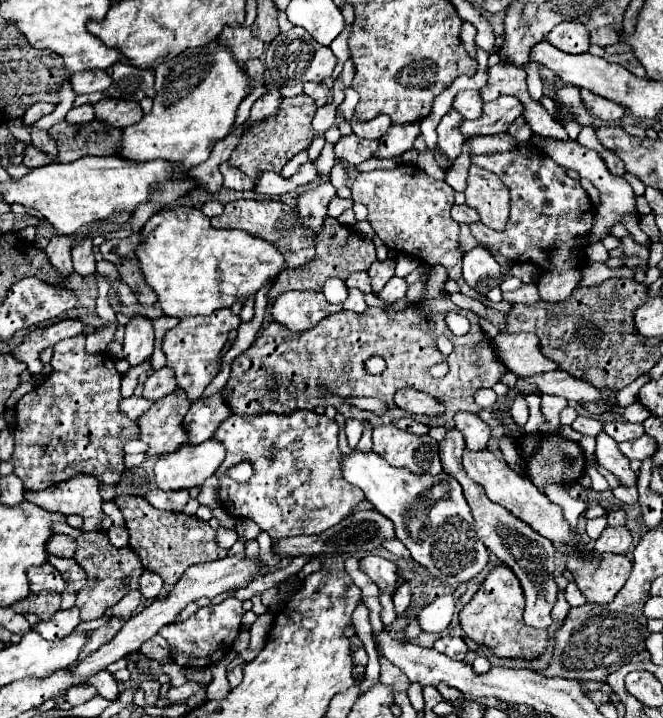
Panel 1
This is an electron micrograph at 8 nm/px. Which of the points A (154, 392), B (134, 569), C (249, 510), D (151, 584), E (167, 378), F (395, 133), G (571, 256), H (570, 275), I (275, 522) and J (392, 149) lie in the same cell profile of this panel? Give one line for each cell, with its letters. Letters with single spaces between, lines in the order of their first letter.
A E
B
C I
D
F J
G H

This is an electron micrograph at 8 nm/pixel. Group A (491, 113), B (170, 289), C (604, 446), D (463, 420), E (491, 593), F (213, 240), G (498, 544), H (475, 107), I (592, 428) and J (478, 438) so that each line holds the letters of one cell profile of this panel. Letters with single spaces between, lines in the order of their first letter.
A
B F
C
D J
E
G
H
I

